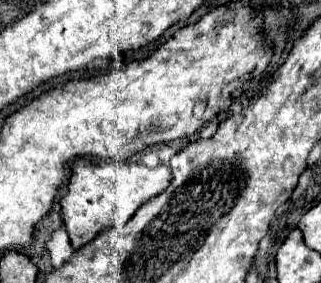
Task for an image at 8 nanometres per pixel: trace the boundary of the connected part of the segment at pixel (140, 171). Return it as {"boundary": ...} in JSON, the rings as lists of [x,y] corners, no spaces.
{"boundary":[[[86,158],[74,160],[68,194],[60,200],[66,232],[74,250],[88,244],[102,230],[119,225],[121,221],[123,225],[126,224],[144,202],[166,190],[170,178],[170,168],[164,164],[146,168],[144,164],[136,162],[92,162]]]}

